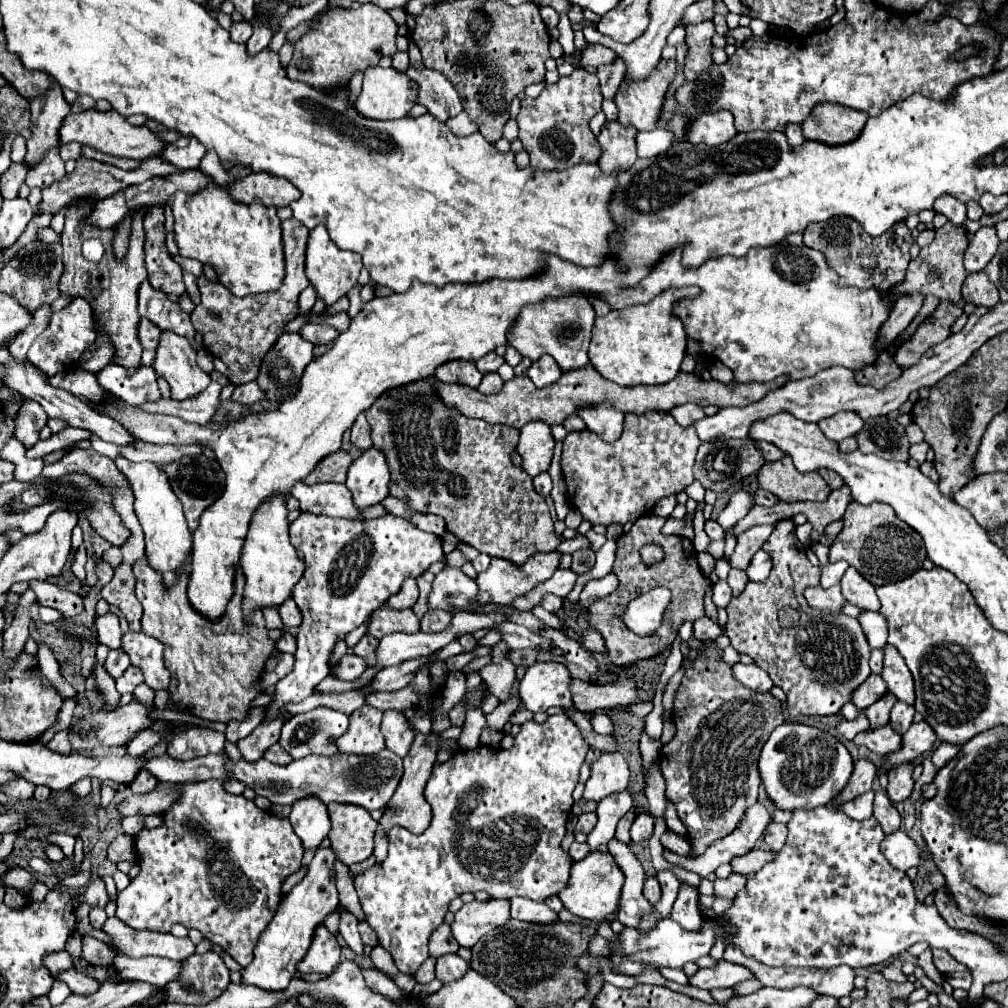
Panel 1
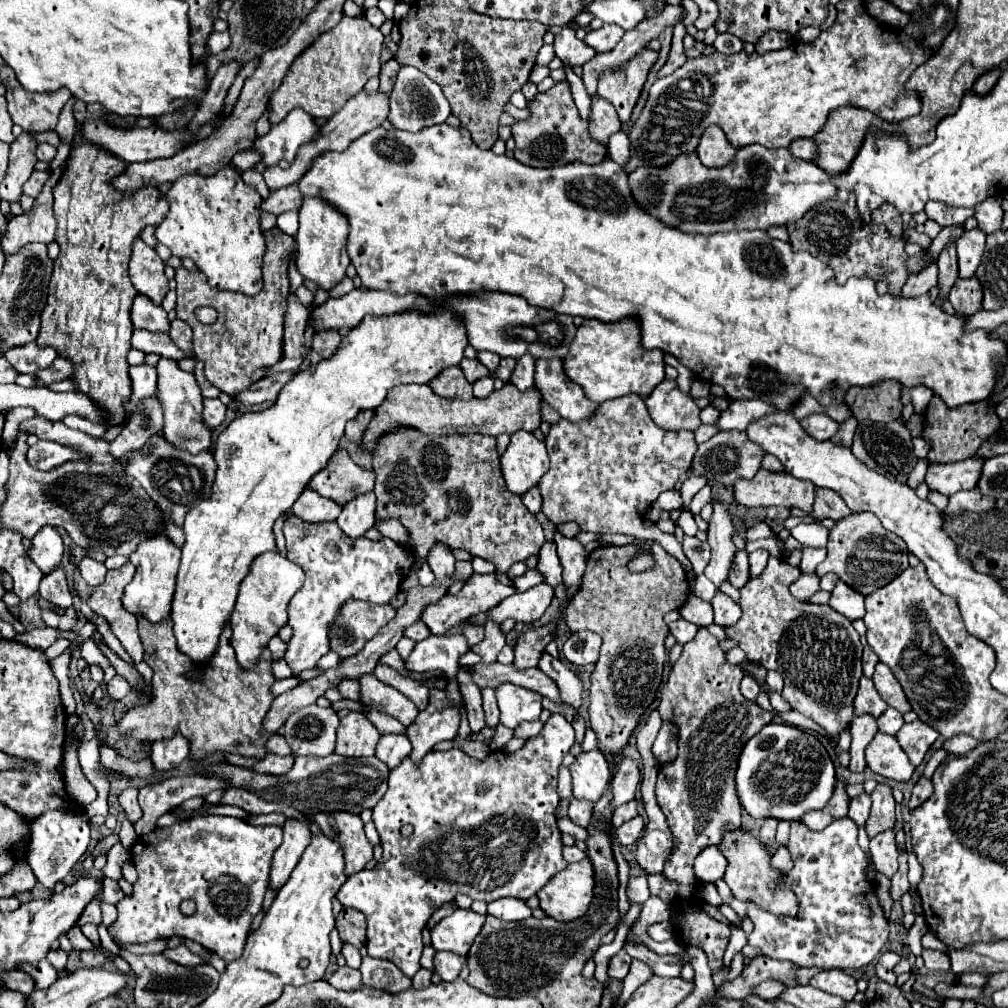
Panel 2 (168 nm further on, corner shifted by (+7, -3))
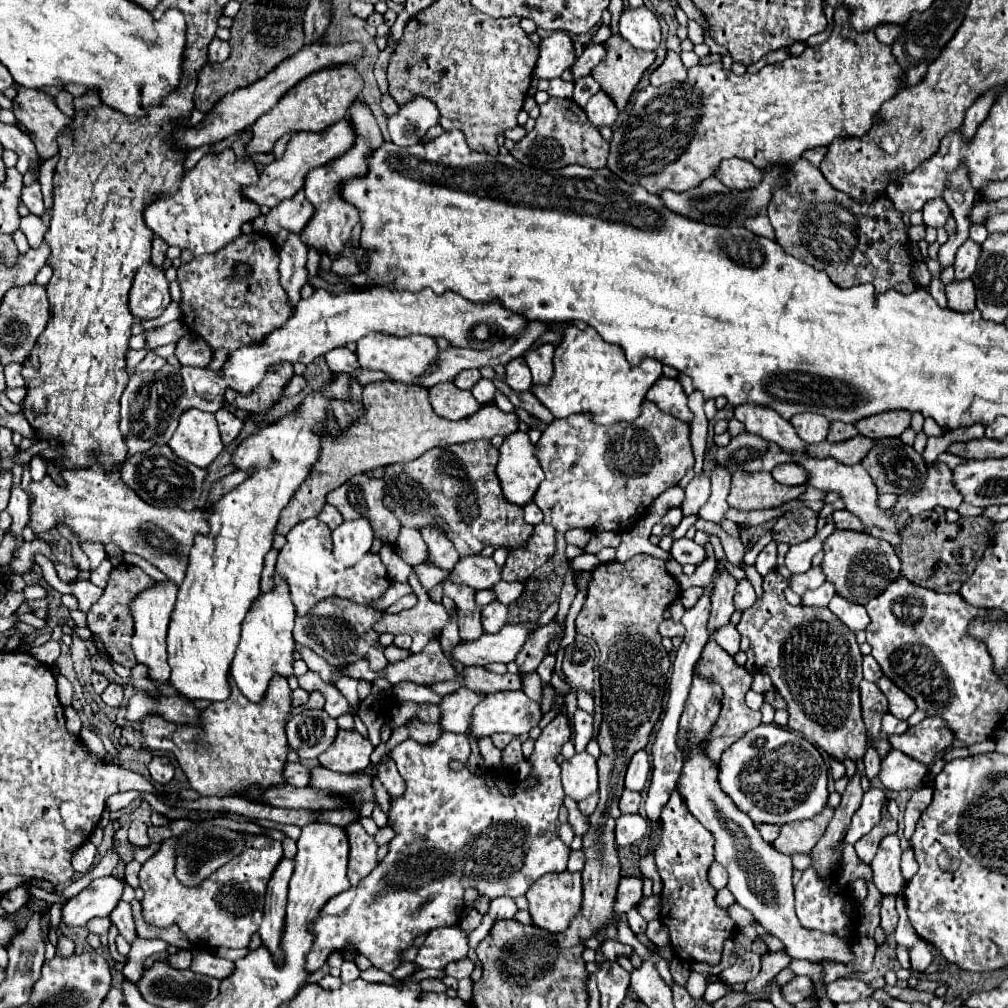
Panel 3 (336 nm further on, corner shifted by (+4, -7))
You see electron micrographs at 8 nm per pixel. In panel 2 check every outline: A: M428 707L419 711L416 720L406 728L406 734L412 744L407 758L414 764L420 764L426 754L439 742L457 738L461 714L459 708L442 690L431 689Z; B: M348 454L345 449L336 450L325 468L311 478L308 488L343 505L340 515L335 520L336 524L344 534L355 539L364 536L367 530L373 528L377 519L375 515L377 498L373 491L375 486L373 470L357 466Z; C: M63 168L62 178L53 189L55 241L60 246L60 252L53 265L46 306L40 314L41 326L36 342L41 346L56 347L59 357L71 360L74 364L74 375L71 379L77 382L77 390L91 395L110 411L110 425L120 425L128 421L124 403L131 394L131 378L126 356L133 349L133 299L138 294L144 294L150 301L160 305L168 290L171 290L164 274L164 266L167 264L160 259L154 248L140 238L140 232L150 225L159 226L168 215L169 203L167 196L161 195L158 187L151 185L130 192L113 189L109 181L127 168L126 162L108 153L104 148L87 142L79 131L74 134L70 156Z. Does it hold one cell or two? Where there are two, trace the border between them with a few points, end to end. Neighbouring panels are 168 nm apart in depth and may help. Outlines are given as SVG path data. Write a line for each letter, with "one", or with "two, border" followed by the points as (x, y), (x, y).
A: one
B: two, border (372, 491), (368, 490), (358, 493), (342, 504)
C: two, border (139, 235), (133, 240), (128, 262), (128, 276), (131, 284), (139, 293)

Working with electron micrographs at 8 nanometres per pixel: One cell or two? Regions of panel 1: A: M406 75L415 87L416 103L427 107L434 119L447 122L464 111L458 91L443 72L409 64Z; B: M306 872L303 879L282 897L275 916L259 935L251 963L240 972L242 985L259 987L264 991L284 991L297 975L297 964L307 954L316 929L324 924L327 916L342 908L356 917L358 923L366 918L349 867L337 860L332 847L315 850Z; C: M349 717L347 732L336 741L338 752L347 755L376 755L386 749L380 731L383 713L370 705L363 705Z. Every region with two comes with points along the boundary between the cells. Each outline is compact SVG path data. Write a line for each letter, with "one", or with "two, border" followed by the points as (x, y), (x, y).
A: one
B: two, border (336, 859), (334, 862), (334, 883), (340, 907)
C: one

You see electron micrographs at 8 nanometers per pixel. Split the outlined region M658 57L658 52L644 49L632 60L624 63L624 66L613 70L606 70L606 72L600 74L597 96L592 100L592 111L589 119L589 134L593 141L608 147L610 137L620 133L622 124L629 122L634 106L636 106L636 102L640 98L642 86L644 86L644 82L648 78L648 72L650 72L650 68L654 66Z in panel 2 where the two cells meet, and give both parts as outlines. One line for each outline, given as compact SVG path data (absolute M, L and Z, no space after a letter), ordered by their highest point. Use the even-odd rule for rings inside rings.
M644 49L624 66L606 70L600 74L597 95L608 101L624 124L628 123L636 102L640 98L642 86L648 78L650 68L658 60L659 53Z
M598 95L593 98L589 119L589 134L593 141L608 147L610 137L621 132L622 124L616 109L608 101Z

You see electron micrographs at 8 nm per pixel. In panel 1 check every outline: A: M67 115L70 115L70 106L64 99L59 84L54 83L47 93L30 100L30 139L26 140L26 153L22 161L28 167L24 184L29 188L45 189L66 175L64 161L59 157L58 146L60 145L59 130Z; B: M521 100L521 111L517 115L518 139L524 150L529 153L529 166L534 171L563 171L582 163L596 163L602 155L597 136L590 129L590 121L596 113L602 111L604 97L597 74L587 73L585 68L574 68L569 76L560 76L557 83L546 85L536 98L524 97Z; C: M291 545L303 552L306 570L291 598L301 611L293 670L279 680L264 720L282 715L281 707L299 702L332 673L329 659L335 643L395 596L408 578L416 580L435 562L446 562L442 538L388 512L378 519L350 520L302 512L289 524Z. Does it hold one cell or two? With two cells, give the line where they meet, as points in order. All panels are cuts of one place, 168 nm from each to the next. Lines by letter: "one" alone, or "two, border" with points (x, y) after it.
A: two, border (57, 147), (52, 147), (39, 162), (28, 168)
B: one
C: one

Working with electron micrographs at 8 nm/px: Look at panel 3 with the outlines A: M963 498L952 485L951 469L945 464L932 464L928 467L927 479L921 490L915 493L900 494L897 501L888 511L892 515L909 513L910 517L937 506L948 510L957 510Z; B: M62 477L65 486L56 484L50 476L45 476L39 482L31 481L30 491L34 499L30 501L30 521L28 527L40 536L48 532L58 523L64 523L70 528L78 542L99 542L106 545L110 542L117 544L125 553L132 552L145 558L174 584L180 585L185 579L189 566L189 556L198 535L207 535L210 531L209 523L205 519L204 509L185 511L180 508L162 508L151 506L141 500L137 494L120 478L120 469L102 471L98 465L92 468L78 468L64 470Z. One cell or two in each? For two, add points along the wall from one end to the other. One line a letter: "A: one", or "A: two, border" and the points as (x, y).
A: one
B: one

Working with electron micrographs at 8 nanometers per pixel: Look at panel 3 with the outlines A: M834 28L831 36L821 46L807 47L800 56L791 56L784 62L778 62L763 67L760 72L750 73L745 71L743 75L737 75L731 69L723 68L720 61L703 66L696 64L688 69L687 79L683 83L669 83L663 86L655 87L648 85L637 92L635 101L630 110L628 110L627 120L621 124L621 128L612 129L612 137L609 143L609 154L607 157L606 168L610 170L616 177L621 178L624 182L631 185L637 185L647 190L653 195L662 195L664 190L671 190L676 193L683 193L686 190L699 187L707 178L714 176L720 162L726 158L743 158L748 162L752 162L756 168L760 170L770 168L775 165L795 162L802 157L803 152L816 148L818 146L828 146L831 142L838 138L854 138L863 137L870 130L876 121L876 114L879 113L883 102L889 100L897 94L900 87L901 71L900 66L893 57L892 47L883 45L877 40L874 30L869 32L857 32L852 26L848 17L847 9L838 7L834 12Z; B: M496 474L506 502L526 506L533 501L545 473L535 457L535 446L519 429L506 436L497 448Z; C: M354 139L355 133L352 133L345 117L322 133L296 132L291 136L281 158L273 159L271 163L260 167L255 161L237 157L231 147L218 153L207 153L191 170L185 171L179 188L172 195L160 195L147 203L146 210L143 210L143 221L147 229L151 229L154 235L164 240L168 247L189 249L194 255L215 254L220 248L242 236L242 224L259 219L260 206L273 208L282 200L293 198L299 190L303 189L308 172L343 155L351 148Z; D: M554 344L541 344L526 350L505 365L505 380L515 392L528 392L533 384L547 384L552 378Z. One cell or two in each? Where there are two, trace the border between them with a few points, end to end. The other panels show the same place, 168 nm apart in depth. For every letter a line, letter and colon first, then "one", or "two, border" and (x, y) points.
A: one
B: one
C: two, border (260, 167), (258, 169), (258, 180), (246, 185), (239, 192), (244, 198), (259, 206)
D: two, border (522, 356), (528, 366), (533, 383)

